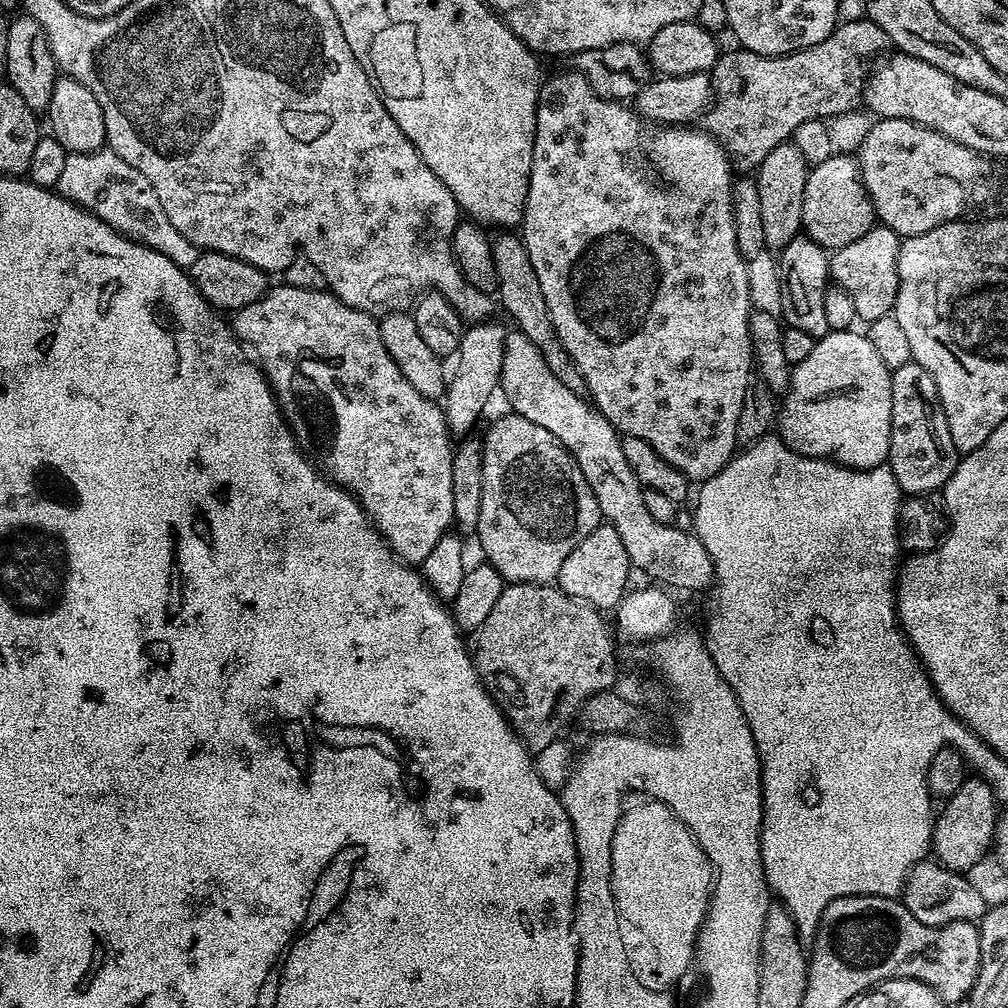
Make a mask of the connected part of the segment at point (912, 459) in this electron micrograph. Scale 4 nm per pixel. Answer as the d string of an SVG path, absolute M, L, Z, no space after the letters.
M910 363L891 369L890 386L890 450L887 467L891 468L901 493L920 498L924 492L939 493L944 483L954 474L958 453L954 438L950 438L950 426L946 426L946 414L938 398L938 386L930 378L930 370Z

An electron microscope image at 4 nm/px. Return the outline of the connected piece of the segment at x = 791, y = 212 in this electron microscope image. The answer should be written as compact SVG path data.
M785 142L774 146L770 154L755 169L754 179L759 188L762 205L762 224L766 233L766 245L769 249L779 250L801 235L804 219L802 202L806 194L806 182L810 165L799 146L794 142Z

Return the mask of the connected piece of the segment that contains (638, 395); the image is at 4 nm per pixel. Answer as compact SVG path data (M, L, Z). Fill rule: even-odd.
M569 70L549 80L547 77L540 85L536 107L530 186L522 221L522 239L530 254L530 266L534 266L534 274L538 274L542 298L546 298L552 325L562 346L576 363L576 369L582 374L591 403L616 427L617 432L650 442L650 446L654 446L654 450L658 450L670 466L682 470L682 474L692 482L714 478L731 462L738 448L735 434L738 410L742 410L742 397L746 395L746 386L754 372L752 280L748 277L749 261L738 248L732 213L734 164L715 136L698 129L696 126L661 126L653 120L646 120L635 107L599 96L582 72Z

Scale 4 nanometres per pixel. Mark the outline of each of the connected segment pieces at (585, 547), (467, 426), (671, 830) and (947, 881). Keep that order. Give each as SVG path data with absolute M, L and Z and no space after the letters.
M602 522L574 550L570 550L570 558L562 562L562 570L558 577L558 586L566 594L576 600L584 600L601 610L615 609L629 591L628 575L633 575L634 569L626 554L626 546L622 546L622 537L618 530L607 522Z
M489 322L473 323L471 327L469 327L467 331L465 331L463 338L460 340L460 350L458 353L458 359L455 361L455 363L457 362L456 373L454 373L453 376L451 373L450 379L447 381L447 384L446 384L446 391L442 397L442 407L444 410L444 417L448 422L449 433L452 433L452 434L457 434L456 432L464 432L460 434L471 433L468 431L470 431L471 428L474 427L475 424L479 422L480 415L483 414L484 407L486 407L488 404L488 399L490 399L491 396L495 394L495 392L497 395L498 389L500 388L500 375L502 374L502 358L504 357L504 343L506 343L507 340L510 338L510 332L507 332L507 330L504 329L503 326L500 324L488 324L488 323Z
M648 798L645 804L623 809L618 826L612 835L612 900L625 925L637 928L652 947L656 959L653 968L639 969L639 979L660 990L668 990L688 972L698 956L700 929L706 923L708 902L712 899L714 869L702 846L690 834L681 820L662 802Z
M925 858L919 864L909 868L908 877L904 883L902 902L906 906L906 910L910 910L910 914L914 914L914 918L918 918L918 922L926 922L926 926L934 926L935 928L950 922L979 922L986 911L982 895L974 890L967 875L952 872L932 858Z

